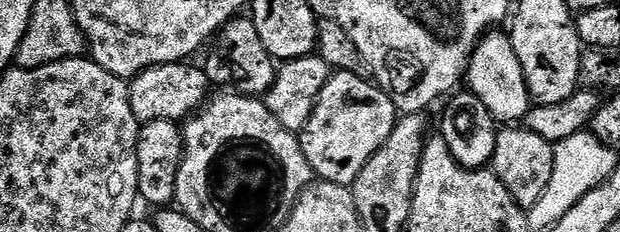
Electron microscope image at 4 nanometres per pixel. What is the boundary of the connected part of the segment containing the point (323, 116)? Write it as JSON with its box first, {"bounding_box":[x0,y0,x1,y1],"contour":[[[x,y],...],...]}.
{"bounding_box":[299,71,398,187],"contour":[[[337,71],[323,89],[311,121],[299,133],[303,157],[307,157],[318,180],[349,187],[363,173],[363,165],[383,149],[383,141],[391,137],[398,118],[393,96],[381,90],[376,82],[353,72]]]}

